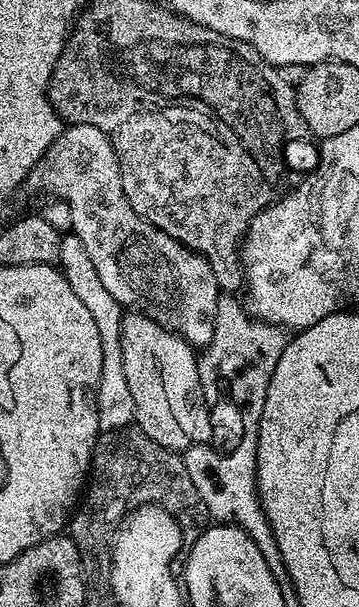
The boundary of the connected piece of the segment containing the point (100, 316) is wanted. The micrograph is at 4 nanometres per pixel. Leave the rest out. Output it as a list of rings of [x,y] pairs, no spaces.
[[[67,232],[59,240],[59,257],[57,268],[73,288],[77,300],[85,304],[88,312],[93,312],[93,321],[97,324],[97,336],[101,336],[101,374],[99,384],[93,391],[93,405],[99,421],[100,431],[119,432],[123,426],[131,426],[135,417],[133,398],[129,396],[129,386],[125,384],[125,364],[121,360],[121,307],[119,302],[105,292],[101,284],[101,276],[97,276],[97,268],[93,268],[93,260],[89,260],[89,252],[85,252],[85,244],[74,232]]]

